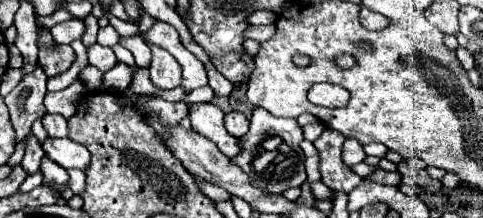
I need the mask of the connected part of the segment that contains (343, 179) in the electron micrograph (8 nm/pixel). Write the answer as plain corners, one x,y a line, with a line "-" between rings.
325,129
323,135
313,143
319,151
321,157
321,181
331,189
331,191
341,191
341,193
351,193
363,179
355,175
341,159
341,147
343,147
345,137
333,129

